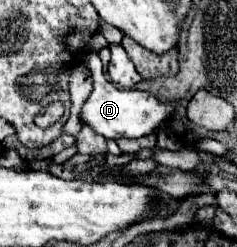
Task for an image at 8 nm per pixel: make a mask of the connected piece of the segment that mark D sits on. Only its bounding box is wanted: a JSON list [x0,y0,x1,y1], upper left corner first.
[80,53,176,139]

